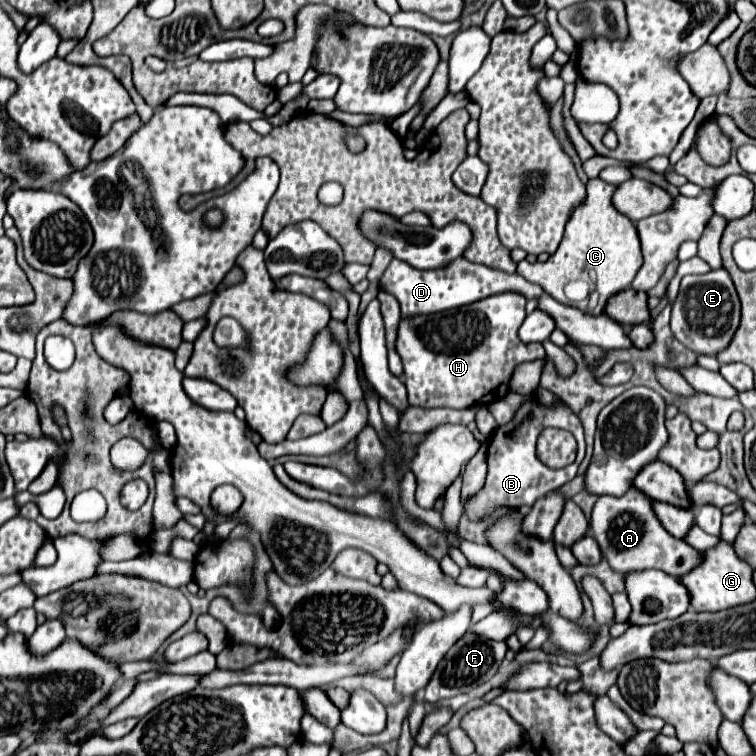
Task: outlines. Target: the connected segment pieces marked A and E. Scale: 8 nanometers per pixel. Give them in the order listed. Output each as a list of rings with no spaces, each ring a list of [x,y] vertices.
[[[630,488],[626,496],[600,496],[592,508],[590,534],[598,542],[610,568],[620,574],[630,574],[638,570],[664,570],[674,578],[682,578],[696,566],[704,562],[700,550],[692,548],[684,540],[676,540],[658,520],[654,512],[654,502],[650,496],[636,488]]]
[[[726,268],[702,276],[684,276],[676,302],[672,304],[672,332],[678,342],[696,354],[716,356],[726,350],[740,326],[740,298]]]

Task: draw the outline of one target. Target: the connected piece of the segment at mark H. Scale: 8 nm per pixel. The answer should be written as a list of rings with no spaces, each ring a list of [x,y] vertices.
[[[502,292],[502,294],[494,294],[494,296],[488,296],[488,298],[482,298],[474,304],[468,304],[468,306],[462,306],[462,308],[456,308],[452,312],[438,312],[438,314],[428,314],[428,316],[414,316],[412,320],[400,320],[400,328],[398,328],[398,340],[396,340],[396,350],[402,358],[402,364],[404,364],[404,384],[408,388],[408,400],[410,400],[410,406],[418,406],[418,408],[468,408],[468,406],[474,405],[488,405],[494,400],[500,399],[497,388],[506,388],[508,392],[508,386],[510,386],[510,380],[512,380],[512,372],[518,364],[522,362],[528,362],[532,358],[542,358],[542,344],[524,344],[520,338],[518,338],[518,328],[520,324],[524,322],[526,318],[526,298],[518,292]]]

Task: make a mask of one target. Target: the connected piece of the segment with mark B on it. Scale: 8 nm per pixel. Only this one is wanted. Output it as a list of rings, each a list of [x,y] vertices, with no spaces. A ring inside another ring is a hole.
[[[534,396],[522,406],[520,412],[516,412],[514,420],[506,426],[500,426],[492,438],[490,438],[490,446],[488,446],[488,478],[484,488],[472,496],[464,508],[464,514],[468,514],[470,518],[480,518],[484,514],[488,514],[492,508],[504,506],[504,508],[522,508],[522,506],[532,506],[538,498],[546,496],[548,492],[558,490],[560,486],[564,486],[568,480],[572,480],[578,472],[578,466],[584,458],[584,432],[582,432],[582,424],[578,420],[578,416],[566,406],[566,404],[558,404],[552,408],[542,406]],[[548,426],[554,428],[562,428],[572,432],[572,436],[578,442],[578,454],[576,460],[560,470],[550,470],[544,464],[540,464],[540,460],[536,458],[536,440],[540,436],[540,432]]]

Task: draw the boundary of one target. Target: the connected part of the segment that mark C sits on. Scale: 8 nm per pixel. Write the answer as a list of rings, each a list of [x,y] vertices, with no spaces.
[[[600,178],[588,180],[586,198],[572,210],[558,252],[546,262],[530,264],[528,260],[522,260],[518,262],[516,272],[528,282],[542,286],[542,290],[560,304],[580,308],[582,312],[594,316],[604,314],[608,300],[630,288],[644,262],[640,252],[640,236],[634,222],[620,214],[612,204],[616,188],[616,184],[606,184]]]

